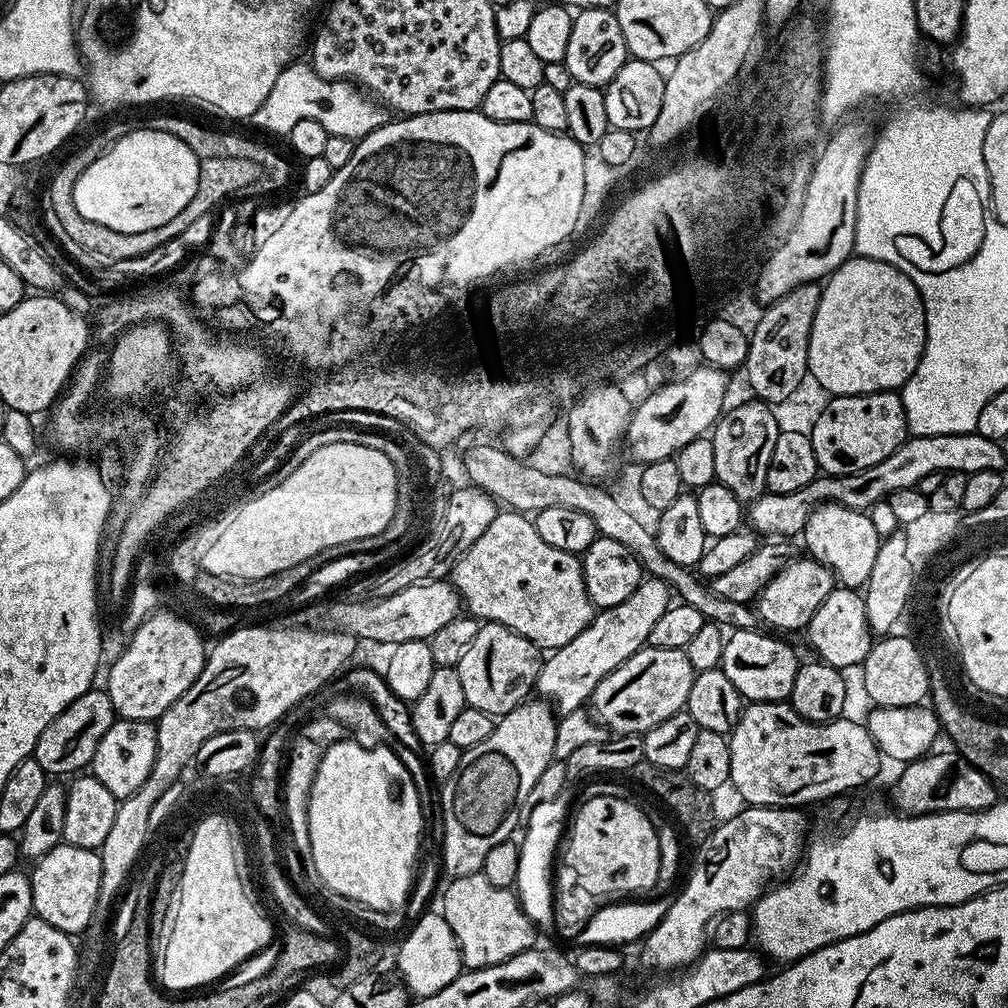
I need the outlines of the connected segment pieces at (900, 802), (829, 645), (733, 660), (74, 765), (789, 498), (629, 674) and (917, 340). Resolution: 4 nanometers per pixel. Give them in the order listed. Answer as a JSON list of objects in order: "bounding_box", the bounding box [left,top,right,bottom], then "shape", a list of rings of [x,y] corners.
[{"bounding_box":[892,751,997,816],"shape":[[[933,751],[901,767],[904,769],[900,772],[900,781],[892,792],[892,800],[901,813],[927,816],[930,812],[983,812],[997,803],[997,785],[970,762],[966,762],[966,758],[962,758],[959,752],[947,751]]]},{"bounding_box":[806,586,874,670],"shape":[[[836,586],[825,601],[818,606],[806,627],[808,640],[823,663],[841,670],[863,665],[874,643],[874,633],[866,618],[866,606],[859,591]]]},{"bounding_box":[719,628,798,701],"shape":[[[756,628],[735,629],[725,639],[719,667],[724,669],[726,678],[734,682],[745,701],[758,700],[787,701],[794,690],[794,678],[798,667],[796,652],[784,640],[776,636],[767,636]]]},{"bounding_box":[31,686,117,778],"shape":[[[93,686],[86,694],[74,698],[74,702],[70,702],[70,706],[66,706],[66,710],[62,710],[62,714],[58,714],[54,722],[46,726],[46,730],[42,730],[31,759],[36,760],[38,766],[42,766],[42,770],[52,778],[64,778],[60,776],[67,772],[79,773],[91,765],[94,750],[98,750],[98,742],[102,742],[106,730],[110,730],[117,719],[114,702],[110,702],[108,691],[103,687]]]},{"bounding_box":[746,432,1004,538],"shape":[[[963,432],[962,434],[938,434],[937,436],[909,435],[890,458],[882,458],[875,466],[866,466],[866,470],[858,470],[854,474],[830,476],[817,475],[802,490],[794,490],[790,494],[774,494],[765,491],[763,496],[751,501],[746,512],[749,525],[764,538],[799,537],[804,531],[808,515],[819,504],[841,504],[859,512],[867,510],[874,502],[887,500],[894,490],[915,488],[920,485],[926,474],[935,472],[977,472],[978,470],[994,470],[1003,473],[1004,452],[999,443],[979,436],[977,432]]]},{"bounding_box":[591,647,693,733],"shape":[[[642,647],[598,682],[592,692],[591,711],[613,733],[646,733],[658,722],[666,722],[670,714],[685,711],[693,675],[685,649]]]},{"bounding_box":[808,255,925,396],"shape":[[[857,255],[831,273],[823,285],[818,314],[814,314],[814,326],[810,330],[808,370],[811,379],[816,379],[832,396],[864,396],[868,392],[900,390],[916,373],[925,342],[924,300],[914,282],[886,262]]]}]

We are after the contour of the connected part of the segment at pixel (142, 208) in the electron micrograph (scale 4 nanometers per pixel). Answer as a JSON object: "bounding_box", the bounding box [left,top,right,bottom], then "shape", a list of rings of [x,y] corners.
{"bounding_box":[72,126,201,234],"shape":[[[141,126],[133,132],[125,131],[120,139],[108,151],[95,160],[78,182],[72,184],[74,206],[78,206],[78,214],[82,218],[90,218],[90,222],[102,222],[102,226],[110,226],[110,230],[118,230],[126,234],[152,234],[155,228],[168,228],[170,218],[182,214],[186,202],[194,198],[194,190],[198,190],[198,174],[201,157],[186,146],[174,134],[160,132],[157,128]]]}

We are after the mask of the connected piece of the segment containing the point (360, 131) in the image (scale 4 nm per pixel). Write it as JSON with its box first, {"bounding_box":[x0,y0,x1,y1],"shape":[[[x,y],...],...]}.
{"bounding_box":[250,62,386,141],"shape":[[[293,62],[278,74],[274,90],[262,102],[262,106],[250,117],[251,123],[268,132],[286,134],[303,120],[322,122],[330,136],[345,136],[361,141],[376,128],[386,123],[386,112],[375,99],[369,98],[357,85],[347,80],[327,80],[317,74],[307,63]]]}

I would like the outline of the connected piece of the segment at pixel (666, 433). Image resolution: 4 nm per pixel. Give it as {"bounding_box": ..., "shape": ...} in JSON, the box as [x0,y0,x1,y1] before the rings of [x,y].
{"bounding_box":[626,366,729,465],"shape":[[[699,366],[683,378],[672,380],[648,393],[648,397],[635,405],[628,420],[626,448],[641,465],[655,460],[675,457],[686,442],[705,435],[715,425],[723,411],[723,394],[726,392],[729,373],[719,368]]]}

